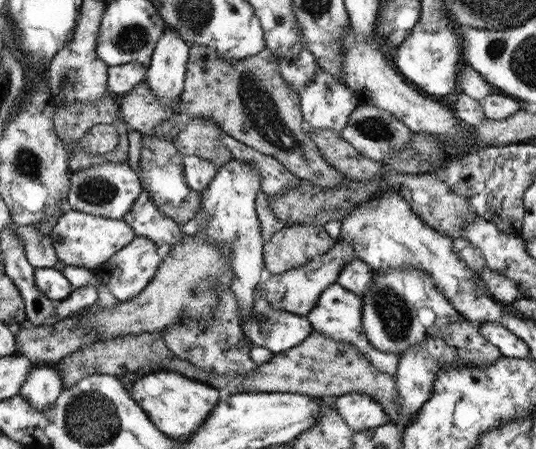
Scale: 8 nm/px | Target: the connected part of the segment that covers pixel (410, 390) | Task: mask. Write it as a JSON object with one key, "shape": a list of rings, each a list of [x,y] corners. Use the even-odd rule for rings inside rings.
{"shape":[[[467,319],[452,322],[448,326],[448,336],[444,336],[444,340],[442,338],[428,338],[428,340],[422,340],[418,344],[411,346],[400,355],[397,372],[394,374],[399,394],[398,414],[401,416],[399,422],[393,421],[394,424],[404,432],[404,428],[408,426],[407,422],[414,420],[416,413],[433,394],[437,376],[447,364],[457,364],[457,366],[463,366],[463,364],[468,364],[469,366],[492,364],[501,356],[503,356],[503,353],[500,348],[487,341],[479,333],[475,323]]]}

